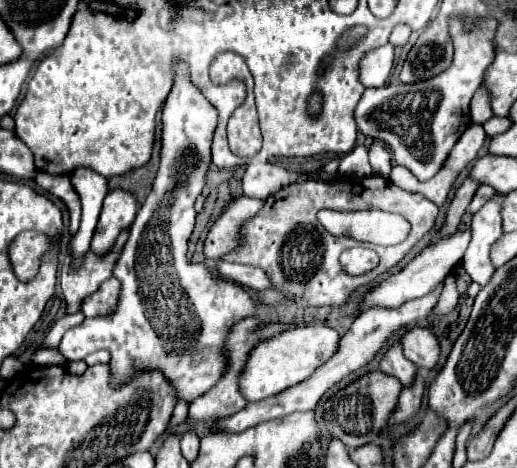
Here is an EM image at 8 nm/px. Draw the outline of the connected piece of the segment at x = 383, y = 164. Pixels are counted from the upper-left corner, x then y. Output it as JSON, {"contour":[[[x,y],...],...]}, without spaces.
{"contour":[[[373,144],[371,150],[369,150],[369,162],[371,162],[371,168],[373,168],[373,174],[379,174],[379,176],[389,176],[389,170],[391,170],[391,154],[389,150],[383,146],[383,144]]]}

